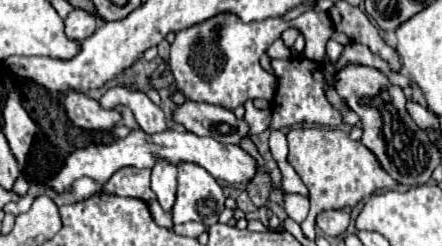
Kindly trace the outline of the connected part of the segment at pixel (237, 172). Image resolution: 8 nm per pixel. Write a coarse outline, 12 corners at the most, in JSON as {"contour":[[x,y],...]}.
{"contour":[[132,130],[110,146],[72,152],[48,182],[106,184],[124,166],[194,162],[246,184],[254,160],[236,144],[192,132]]}

